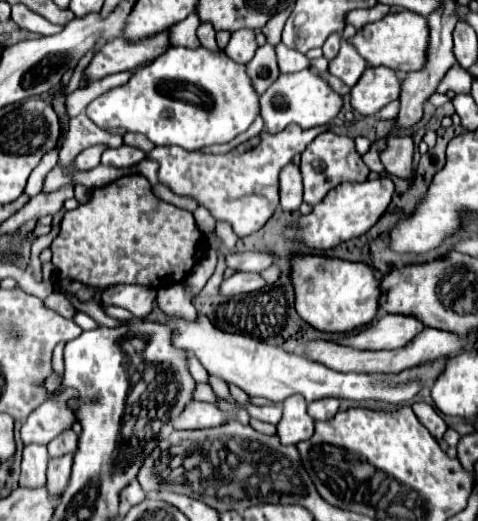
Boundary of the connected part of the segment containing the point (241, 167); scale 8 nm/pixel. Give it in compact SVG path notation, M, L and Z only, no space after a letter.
M291 125L275 135L261 131L259 135L251 137L249 141L237 145L235 149L223 155L187 151L175 145L165 145L149 151L145 159L155 161L159 165L157 177L161 185L169 187L175 195L195 199L213 215L215 221L229 223L237 237L245 237L259 231L277 209L279 173L285 167L285 163L291 163L295 155L301 155L307 149L307 145L319 133L325 131L329 131L329 125L313 127L307 131Z

